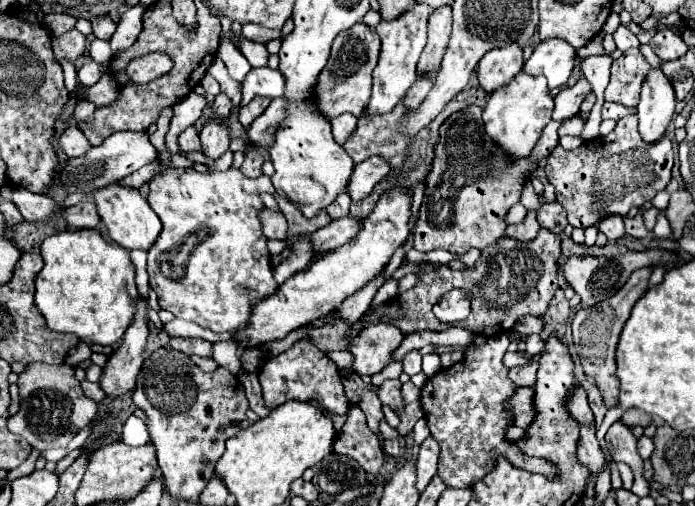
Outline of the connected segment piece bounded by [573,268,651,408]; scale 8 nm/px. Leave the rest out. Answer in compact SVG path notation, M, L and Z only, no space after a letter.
M639 268L635 270L627 284L611 298L603 300L603 304L597 304L595 308L587 308L587 310L579 310L573 318L573 340L575 340L575 348L577 354L581 358L583 370L589 378L593 378L599 386L599 392L605 400L605 406L617 406L617 396L619 396L619 378L615 376L617 364L615 364L615 350L617 350L617 342L621 336L621 330L627 322L627 318L631 316L631 310L635 306L635 302L645 294L647 282L651 276L651 268Z

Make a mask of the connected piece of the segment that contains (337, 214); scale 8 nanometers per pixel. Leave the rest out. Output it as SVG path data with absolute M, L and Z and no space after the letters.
M343 192L343 194L339 194L339 196L327 206L327 214L329 214L333 220L343 218L343 216L349 214L349 204L351 204L351 198Z

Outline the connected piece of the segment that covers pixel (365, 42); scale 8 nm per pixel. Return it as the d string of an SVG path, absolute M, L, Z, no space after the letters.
M357 22L355 26L339 32L339 36L333 42L331 58L323 72L319 74L319 82L315 86L315 104L327 118L335 118L339 114L351 112L359 116L363 108L367 106L367 100L371 96L371 72L377 64L381 50L381 40L373 28L369 28L363 22Z

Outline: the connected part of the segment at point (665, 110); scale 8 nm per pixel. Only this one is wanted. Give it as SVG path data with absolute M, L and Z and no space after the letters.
M651 70L647 84L641 88L641 102L637 106L639 134L645 144L655 144L663 138L673 114L675 114L675 92L663 70Z

